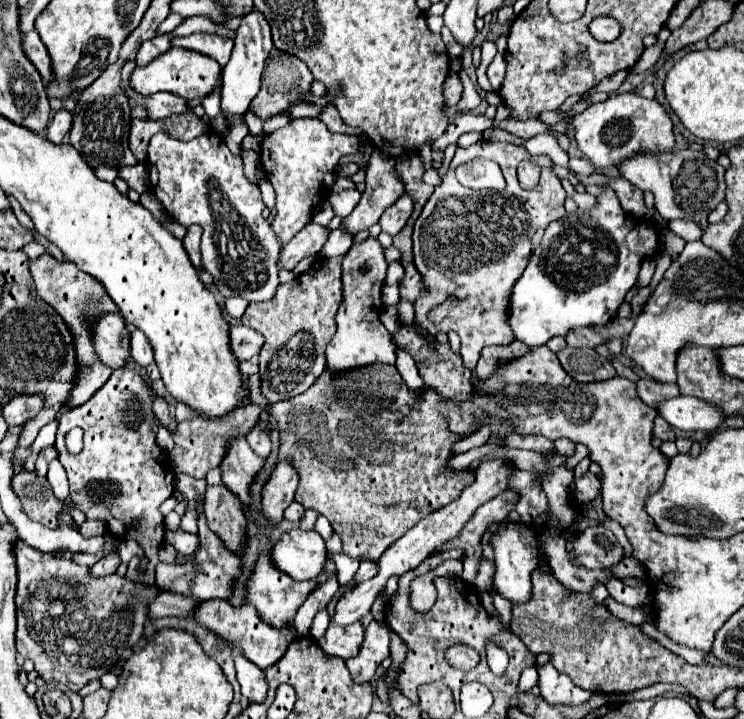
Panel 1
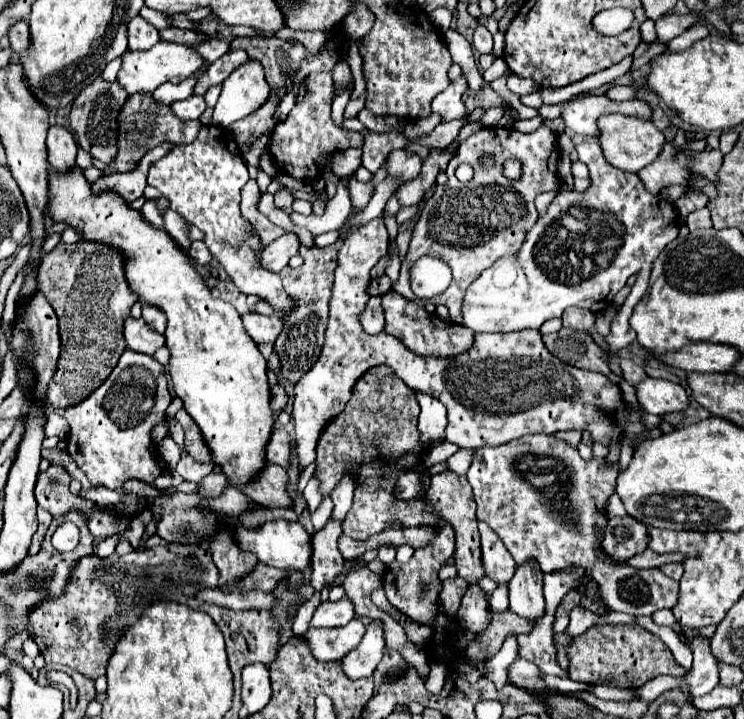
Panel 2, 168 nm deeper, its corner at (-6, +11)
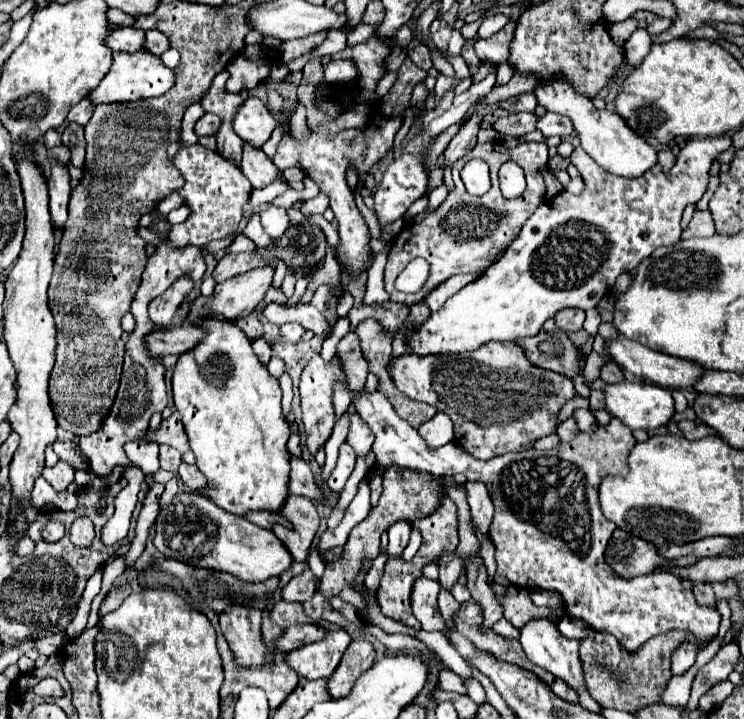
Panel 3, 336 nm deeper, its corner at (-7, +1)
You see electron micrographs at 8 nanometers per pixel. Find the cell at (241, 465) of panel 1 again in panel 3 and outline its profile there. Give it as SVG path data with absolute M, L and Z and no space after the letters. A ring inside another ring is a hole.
M289 494L281 510L281 516L285 516L295 526L295 530L287 530L285 526L275 524L273 526L275 536L283 542L283 546L287 546L295 562L305 562L321 520L315 504L309 498Z

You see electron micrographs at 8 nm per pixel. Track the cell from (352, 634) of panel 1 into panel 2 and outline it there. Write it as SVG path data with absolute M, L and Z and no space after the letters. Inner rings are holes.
M354 618L342 628L310 628L304 636L310 644L312 654L320 662L342 660L350 648L356 648L366 632L366 626L360 618Z

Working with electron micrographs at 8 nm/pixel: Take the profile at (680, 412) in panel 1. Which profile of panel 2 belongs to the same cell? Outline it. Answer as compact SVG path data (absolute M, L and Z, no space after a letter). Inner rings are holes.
M646 378L636 386L636 396L648 414L664 416L668 412L684 412L690 406L686 390L670 380Z

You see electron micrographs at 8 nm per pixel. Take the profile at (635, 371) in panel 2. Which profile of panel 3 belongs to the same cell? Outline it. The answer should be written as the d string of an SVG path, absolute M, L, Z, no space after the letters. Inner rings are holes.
M609 362L609 364L605 364L605 366L601 368L601 374L599 374L599 378L601 378L603 382L607 382L607 384L613 384L613 382L621 382L621 380L625 380L625 376L623 376L621 368L619 368L615 362Z

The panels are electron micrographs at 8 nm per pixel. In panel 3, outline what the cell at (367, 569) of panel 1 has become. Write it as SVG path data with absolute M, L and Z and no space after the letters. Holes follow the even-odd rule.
M399 520L399 522L395 522L395 524L387 530L387 534L389 534L387 556L389 556L389 558L397 558L397 556L405 550L405 546L407 546L407 542L409 542L411 520Z

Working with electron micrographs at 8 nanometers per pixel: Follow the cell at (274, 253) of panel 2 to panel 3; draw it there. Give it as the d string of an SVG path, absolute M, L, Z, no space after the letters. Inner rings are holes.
M265 266L217 284L211 298L205 300L203 296L199 296L195 302L191 302L187 320L195 322L193 306L197 310L197 320L201 320L203 316L215 316L219 320L231 322L231 320L249 316L253 308L263 300L265 292L269 290L273 272L275 270L271 270L271 266ZM205 310L209 314L205 314Z

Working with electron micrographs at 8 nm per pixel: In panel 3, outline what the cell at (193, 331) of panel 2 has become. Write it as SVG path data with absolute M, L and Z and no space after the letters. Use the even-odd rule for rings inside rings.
M207 318L199 322L199 328L205 330L205 340L191 352L179 356L173 368L173 400L185 424L197 468L207 478L209 498L235 516L245 516L253 510L279 512L289 494L287 478L291 472L291 454L287 450L291 428L281 410L279 382L269 374L267 366L257 360L251 340L235 326L235 322Z

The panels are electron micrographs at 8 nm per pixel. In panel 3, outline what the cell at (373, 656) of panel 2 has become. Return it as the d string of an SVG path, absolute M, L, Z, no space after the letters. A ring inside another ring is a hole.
M353 640L343 654L337 670L329 676L327 692L331 698L343 698L351 692L351 686L357 678L375 662L375 650L367 640Z

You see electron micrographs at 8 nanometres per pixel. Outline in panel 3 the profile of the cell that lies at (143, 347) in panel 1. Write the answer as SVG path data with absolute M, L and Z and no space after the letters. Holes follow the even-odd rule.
M189 276L177 278L167 292L163 292L159 298L155 298L149 304L149 316L151 316L151 320L157 322L157 324L163 324L163 326L169 326L177 306L191 292L191 288L193 288L193 280Z

